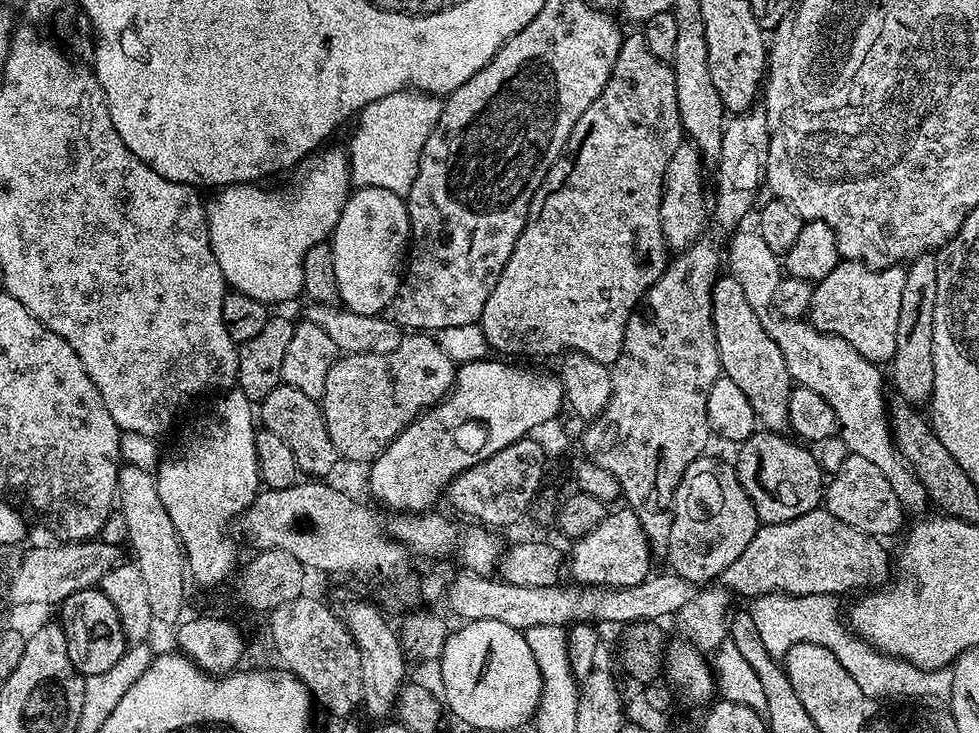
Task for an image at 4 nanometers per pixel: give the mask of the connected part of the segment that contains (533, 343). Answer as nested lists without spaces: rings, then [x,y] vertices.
[[[642,34],[625,35],[622,46],[618,50],[618,58],[614,62],[612,73],[602,94],[598,94],[598,98],[594,98],[594,102],[590,102],[586,114],[582,114],[582,118],[578,118],[570,138],[564,144],[564,151],[561,152],[559,158],[554,162],[554,166],[546,174],[546,178],[538,186],[528,207],[528,217],[524,223],[522,234],[518,234],[518,242],[514,242],[514,250],[510,254],[498,282],[494,282],[494,290],[490,290],[490,298],[486,298],[486,306],[482,306],[482,314],[478,323],[489,349],[493,353],[504,358],[520,358],[516,356],[552,356],[555,352],[564,354],[571,350],[586,354],[609,366],[615,364],[624,348],[624,335],[630,327],[631,320],[628,319],[631,318],[632,311],[642,304],[656,279],[663,274],[670,263],[670,249],[662,234],[660,203],[664,193],[666,166],[670,162],[670,158],[674,158],[674,150],[678,150],[678,146],[684,139],[685,134],[680,126],[676,83],[671,63],[654,58],[654,54],[650,54],[650,46],[646,46],[646,38]]]

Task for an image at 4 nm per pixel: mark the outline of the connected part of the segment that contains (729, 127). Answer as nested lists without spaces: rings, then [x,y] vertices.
[[[753,106],[748,111],[733,115],[725,123],[724,133],[722,134],[722,146],[720,147],[720,159],[715,161],[716,168],[716,201],[710,204],[710,220],[720,228],[735,229],[739,220],[744,220],[748,216],[748,211],[752,207],[755,209],[756,195],[766,180],[768,171],[768,155],[770,154],[770,134],[768,133],[768,123],[763,107]]]

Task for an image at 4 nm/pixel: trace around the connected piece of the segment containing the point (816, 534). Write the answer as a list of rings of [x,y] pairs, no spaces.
[[[821,506],[812,511],[808,511],[806,514],[799,515],[798,518],[791,519],[790,522],[764,524],[757,528],[754,538],[752,538],[749,545],[742,550],[742,554],[726,568],[720,577],[720,582],[721,585],[731,593],[738,596],[739,594],[748,596],[747,599],[750,600],[772,592],[781,592],[784,595],[792,596],[842,596],[842,593],[852,588],[864,588],[860,590],[876,588],[883,585],[889,579],[892,572],[892,561],[890,562],[890,556],[883,544],[885,543],[879,537],[868,535],[864,531],[856,530],[854,527],[846,525],[846,522],[842,522],[840,518],[835,517],[834,514],[830,514],[827,508]]]

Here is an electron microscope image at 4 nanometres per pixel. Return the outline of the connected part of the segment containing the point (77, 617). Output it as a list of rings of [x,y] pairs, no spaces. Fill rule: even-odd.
[[[100,587],[78,590],[78,594],[70,594],[64,603],[59,605],[58,623],[66,634],[66,646],[70,662],[79,670],[81,676],[103,674],[122,658],[126,647],[122,622],[118,618],[118,610],[114,610],[114,602],[102,594]]]

